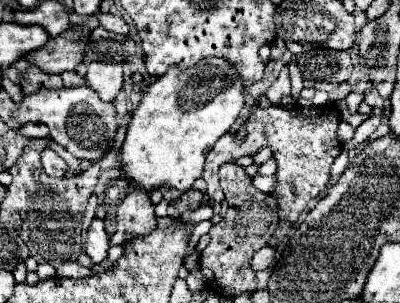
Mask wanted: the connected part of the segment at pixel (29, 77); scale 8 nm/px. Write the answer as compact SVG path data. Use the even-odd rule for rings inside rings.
M30 66L20 84L24 88L24 94L34 94L42 88L62 88L62 78L58 74L46 74L40 68Z

